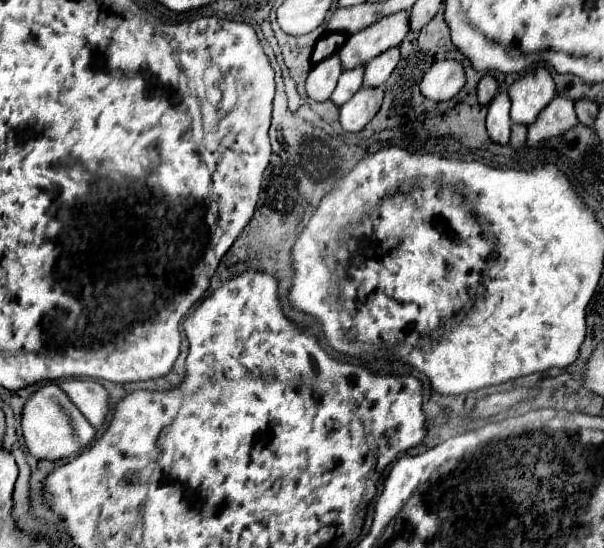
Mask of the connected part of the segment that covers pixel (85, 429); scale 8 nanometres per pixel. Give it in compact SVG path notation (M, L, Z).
M47 384L39 388L23 408L23 436L31 456L39 460L61 460L89 446L95 440L95 428L79 414L77 406L69 402L57 384Z

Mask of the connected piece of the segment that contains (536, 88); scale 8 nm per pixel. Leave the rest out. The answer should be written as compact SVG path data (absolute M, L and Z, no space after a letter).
M535 68L509 86L511 120L531 124L555 96L555 82L547 68Z

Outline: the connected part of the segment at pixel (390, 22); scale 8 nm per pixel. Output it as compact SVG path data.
M409 12L389 14L387 18L381 18L379 22L373 22L369 28L363 28L347 38L343 44L343 50L339 50L339 58L343 62L343 68L355 68L359 64L365 64L367 60L375 58L377 54L385 52L391 46L399 46L401 40L407 36L409 28Z

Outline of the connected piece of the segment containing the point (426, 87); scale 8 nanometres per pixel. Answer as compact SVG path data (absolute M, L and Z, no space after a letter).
M457 60L435 62L421 80L421 94L429 100L441 102L453 98L465 86L465 70Z

